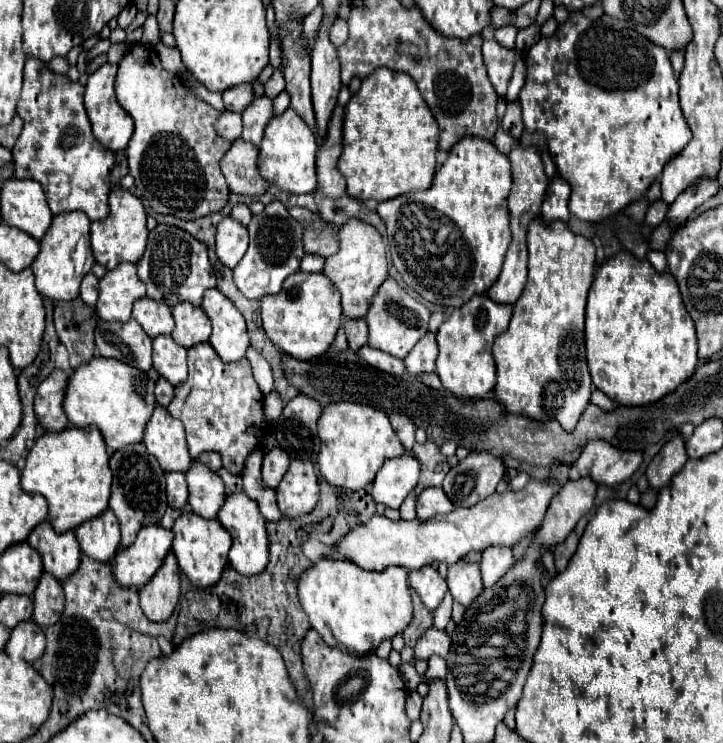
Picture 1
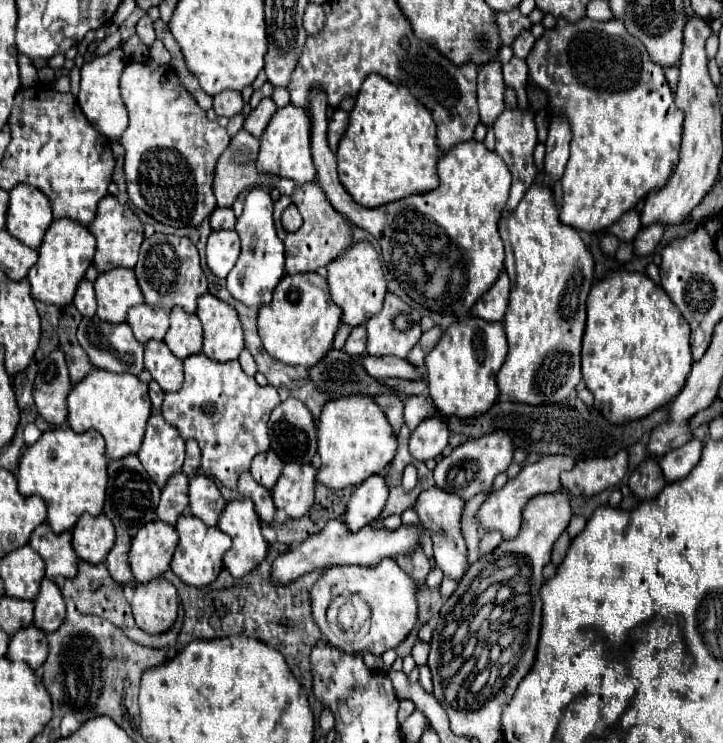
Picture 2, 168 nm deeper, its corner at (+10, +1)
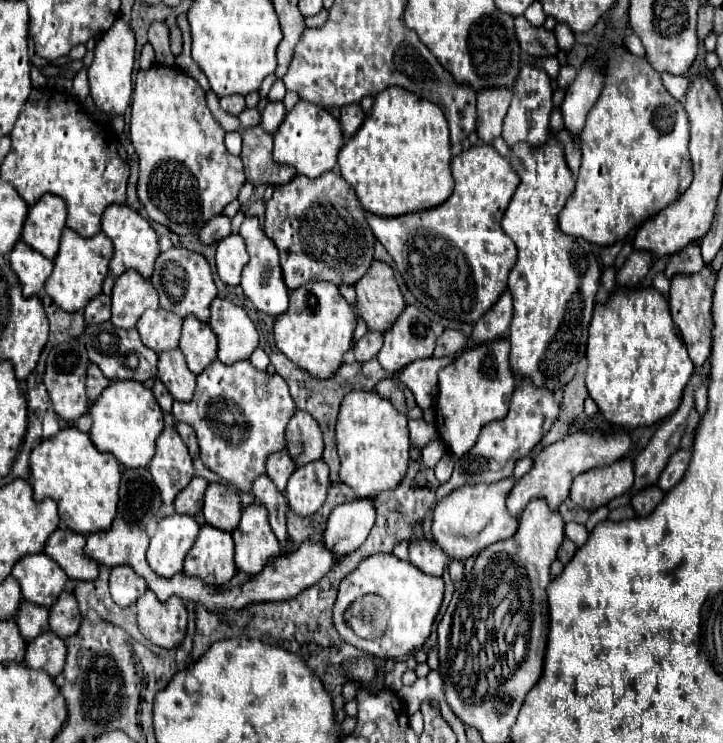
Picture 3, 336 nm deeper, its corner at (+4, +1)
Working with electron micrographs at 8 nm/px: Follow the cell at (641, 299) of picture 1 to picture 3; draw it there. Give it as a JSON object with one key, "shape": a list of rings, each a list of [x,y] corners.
{"shape":[[[654,287],[618,289],[604,305],[596,305],[586,347],[586,389],[604,419],[636,429],[670,417],[682,401],[692,377],[692,361],[670,317],[668,301]]]}

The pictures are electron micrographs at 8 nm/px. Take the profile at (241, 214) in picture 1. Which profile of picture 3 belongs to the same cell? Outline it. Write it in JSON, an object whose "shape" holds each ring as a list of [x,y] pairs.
{"shape":[[[220,215],[220,217],[212,217],[212,221],[208,221],[204,229],[200,229],[198,239],[202,245],[212,245],[228,235],[230,235],[230,219],[226,215]]]}

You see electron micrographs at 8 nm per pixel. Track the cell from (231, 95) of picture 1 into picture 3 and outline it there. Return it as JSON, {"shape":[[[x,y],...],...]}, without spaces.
{"shape":[[[228,95],[228,97],[220,97],[220,107],[222,107],[226,113],[240,115],[246,105],[244,105],[244,97],[242,97],[242,95]]]}

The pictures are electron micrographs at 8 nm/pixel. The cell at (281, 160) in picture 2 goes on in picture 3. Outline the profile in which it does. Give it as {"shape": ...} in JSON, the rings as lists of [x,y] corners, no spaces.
{"shape":[[[300,101],[292,111],[286,113],[282,125],[274,133],[274,159],[294,167],[298,173],[316,179],[318,175],[330,171],[336,165],[336,155],[344,145],[342,129],[336,117],[322,105]]]}

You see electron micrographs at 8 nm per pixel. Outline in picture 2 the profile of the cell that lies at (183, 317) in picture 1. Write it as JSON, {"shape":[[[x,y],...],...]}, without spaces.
{"shape":[[[184,309],[170,311],[170,329],[164,343],[178,357],[186,359],[202,351],[202,323],[196,315],[188,315]]]}

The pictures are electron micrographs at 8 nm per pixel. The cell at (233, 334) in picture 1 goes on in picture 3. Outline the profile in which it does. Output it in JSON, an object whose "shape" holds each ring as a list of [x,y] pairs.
{"shape":[[[214,299],[210,309],[210,327],[218,335],[218,359],[224,365],[248,359],[258,347],[258,331],[246,309],[226,299]]]}

